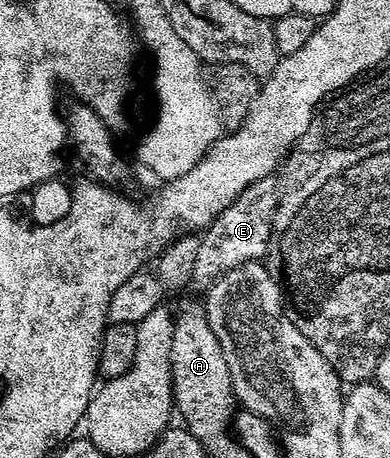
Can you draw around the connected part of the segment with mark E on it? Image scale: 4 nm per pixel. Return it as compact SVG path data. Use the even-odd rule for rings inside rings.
M269 177L248 185L220 213L209 227L201 232L196 249L196 265L192 269L190 278L193 286L209 288L210 284L226 271L236 269L245 263L265 260L272 247L272 236L274 235L274 214L278 212L278 196L280 194L280 183L277 178Z

